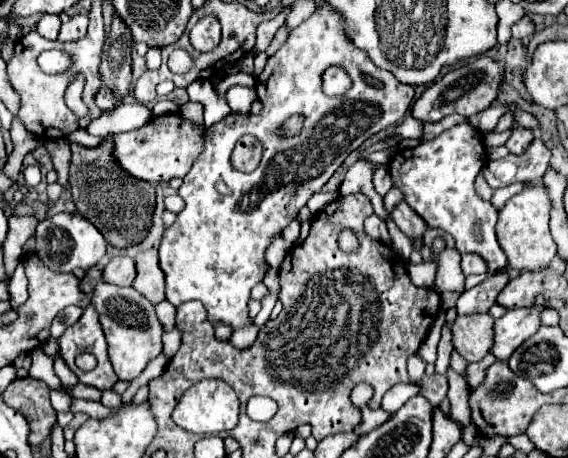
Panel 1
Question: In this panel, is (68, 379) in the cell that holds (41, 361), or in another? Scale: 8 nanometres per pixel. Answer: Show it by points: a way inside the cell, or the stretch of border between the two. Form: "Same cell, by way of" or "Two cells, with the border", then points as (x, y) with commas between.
Two cells, with the border (56, 356), (54, 368), (55, 372), (57, 373), (57, 376), (60, 378), (60, 381), (62, 382), (63, 390)

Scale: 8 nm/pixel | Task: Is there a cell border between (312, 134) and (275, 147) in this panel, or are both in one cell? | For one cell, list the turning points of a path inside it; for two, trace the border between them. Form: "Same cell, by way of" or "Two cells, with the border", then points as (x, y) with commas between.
Same cell, by way of (294, 142)

